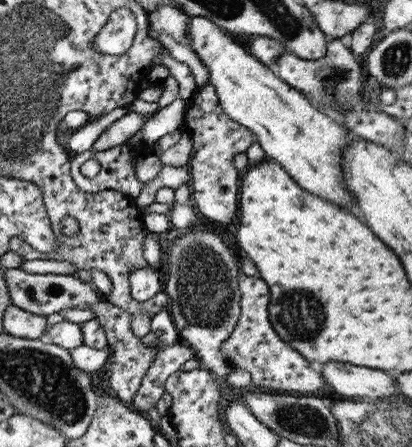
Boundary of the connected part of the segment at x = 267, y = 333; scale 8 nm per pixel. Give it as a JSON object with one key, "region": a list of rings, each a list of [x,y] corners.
{"region":[[[239,275],[238,287],[241,295],[239,319],[233,326],[231,334],[227,336],[227,340],[221,342],[219,354],[223,359],[227,359],[231,363],[232,369],[237,367],[237,369],[241,369],[241,371],[244,369],[251,374],[251,382],[248,388],[269,393],[288,393],[290,390],[294,390],[295,393],[308,395],[326,386],[320,373],[309,367],[308,361],[305,361],[298,351],[295,351],[289,344],[281,340],[275,331],[271,329],[271,324],[267,321],[267,285],[257,277]]]}

